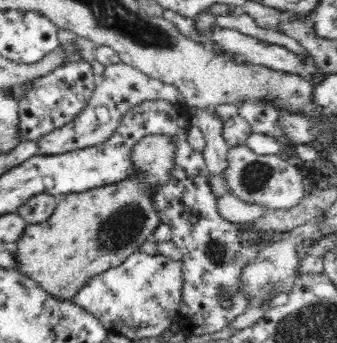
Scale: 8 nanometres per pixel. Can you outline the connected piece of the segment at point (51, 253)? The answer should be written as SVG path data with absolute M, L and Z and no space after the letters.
M146 134L136 142L130 152L135 174L125 180L89 189L80 194L62 196L54 214L40 225L28 225L24 236L17 240L17 261L20 272L36 281L42 290L60 301L71 301L79 289L96 274L120 266L128 256L136 253L141 244L150 240L154 230L161 224L152 196L172 180L172 170L176 168L177 146L167 134Z

